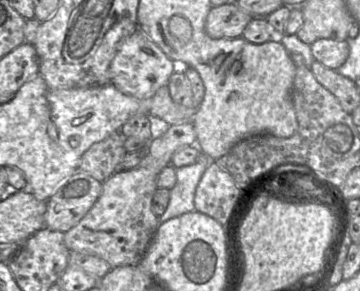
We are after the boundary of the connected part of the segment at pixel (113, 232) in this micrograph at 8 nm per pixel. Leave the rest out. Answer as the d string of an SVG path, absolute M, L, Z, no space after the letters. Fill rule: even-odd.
M192 123L172 125L162 136L151 139L147 156L137 168L118 171L102 182L100 197L72 229L64 233L64 243L70 252L98 256L112 268L137 265L145 255L158 226L159 217L152 211L156 180L161 170L171 165L173 154L185 146L196 145L196 132Z

